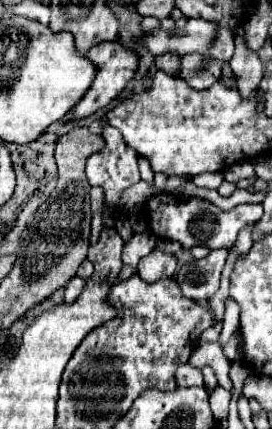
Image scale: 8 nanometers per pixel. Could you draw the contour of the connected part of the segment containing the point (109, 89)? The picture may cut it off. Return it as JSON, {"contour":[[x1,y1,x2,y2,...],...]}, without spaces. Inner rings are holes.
{"contour":[[107,41,107,43,93,45,93,49,89,49,85,53,85,57,89,57,89,61,93,61,93,65,97,69,97,75,93,79,93,85,87,89,85,97,81,97,77,107,73,107,71,119,85,119,85,117,93,115,97,109,107,107,123,91,125,83,133,79,133,75,137,71,137,63,139,63,137,55,131,53,131,51,125,51,117,41]]}

